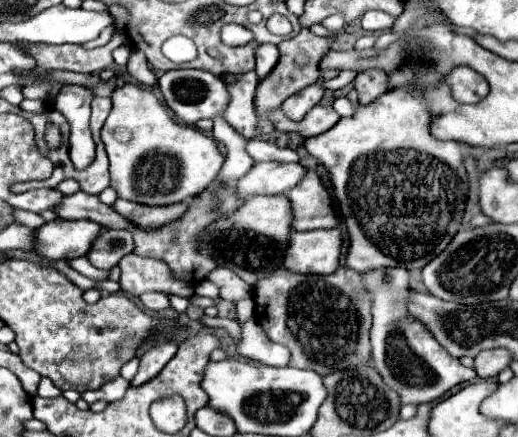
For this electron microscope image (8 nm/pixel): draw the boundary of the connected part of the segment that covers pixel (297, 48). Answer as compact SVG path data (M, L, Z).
M303 28L295 38L285 40L279 44L279 52L281 52L281 60L277 64L277 68L269 74L269 78L259 82L257 88L257 110L261 114L269 112L269 108L279 108L283 104L285 98L289 98L291 94L315 84L315 80L321 76L319 70L319 62L323 60L325 52L331 50L333 38L321 38L315 36L309 28Z

